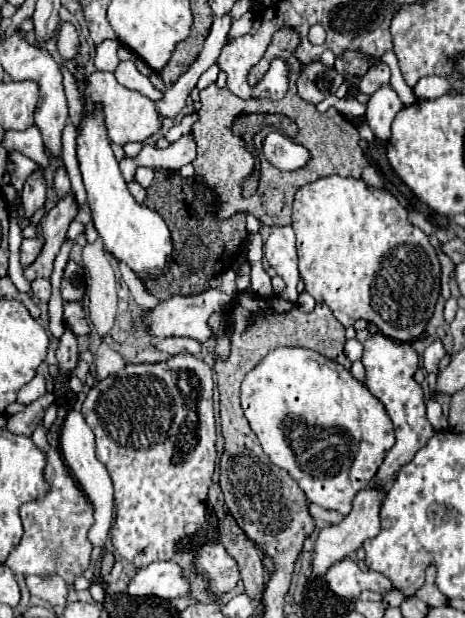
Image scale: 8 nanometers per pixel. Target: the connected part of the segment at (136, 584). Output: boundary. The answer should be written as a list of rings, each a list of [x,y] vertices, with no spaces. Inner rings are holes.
[[[164,561],[138,569],[128,581],[124,593],[130,597],[156,595],[160,599],[174,599],[188,595],[188,583],[182,579],[176,561]]]

